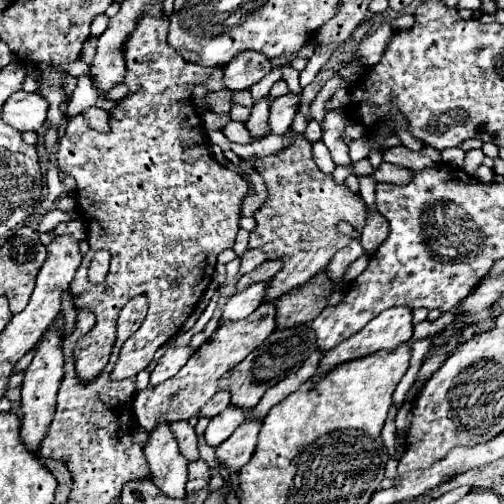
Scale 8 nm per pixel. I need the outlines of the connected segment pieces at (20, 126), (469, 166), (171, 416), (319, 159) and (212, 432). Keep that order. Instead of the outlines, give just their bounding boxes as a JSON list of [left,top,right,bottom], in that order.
[[3,90,47,132],[463,150,485,176],[133,302,275,432],[313,140,335,174],[205,406,247,446]]

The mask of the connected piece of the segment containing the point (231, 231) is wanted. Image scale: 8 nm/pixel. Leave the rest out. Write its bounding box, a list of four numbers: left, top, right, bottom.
[57,4,247,382]

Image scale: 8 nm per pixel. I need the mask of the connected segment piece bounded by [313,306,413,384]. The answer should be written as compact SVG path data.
M395 306L395 308L389 308L385 312L381 312L377 318L373 318L363 330L359 330L357 334L353 334L351 338L343 340L341 344L337 344L335 348L331 348L329 352L325 352L319 360L319 368L317 372L313 374L313 384L319 382L327 372L331 372L333 368L337 368L339 364L345 364L349 360L355 360L355 358L363 358L363 356L369 356L377 350L395 350L399 344L405 344L409 342L413 336L413 322L411 322L411 310L405 308L405 306Z

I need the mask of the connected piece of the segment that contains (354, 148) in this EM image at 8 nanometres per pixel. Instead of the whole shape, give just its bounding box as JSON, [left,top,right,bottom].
[349,140,369,162]

